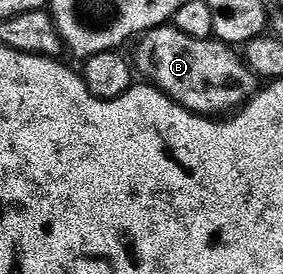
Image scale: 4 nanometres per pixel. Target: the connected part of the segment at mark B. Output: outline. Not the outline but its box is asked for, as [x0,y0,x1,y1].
[132,24,260,116]

